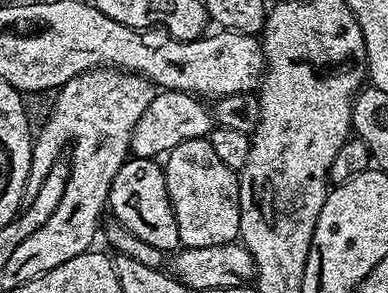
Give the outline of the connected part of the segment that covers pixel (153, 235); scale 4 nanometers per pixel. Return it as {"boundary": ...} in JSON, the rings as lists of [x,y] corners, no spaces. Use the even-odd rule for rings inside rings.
{"boundary":[[[129,158],[125,160],[122,167],[118,170],[118,174],[114,174],[114,182],[110,186],[110,194],[108,195],[108,208],[113,212],[114,220],[121,226],[125,227],[130,233],[136,235],[144,242],[148,242],[151,246],[156,246],[158,250],[165,254],[172,254],[181,247],[180,239],[178,238],[178,222],[174,222],[174,210],[170,206],[170,198],[166,194],[166,178],[164,177],[164,169],[155,159],[152,158]]]}

